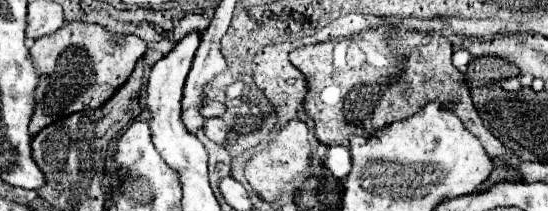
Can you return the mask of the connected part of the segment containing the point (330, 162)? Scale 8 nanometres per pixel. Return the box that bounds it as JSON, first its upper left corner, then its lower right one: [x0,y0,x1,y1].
[325,144,351,178]

